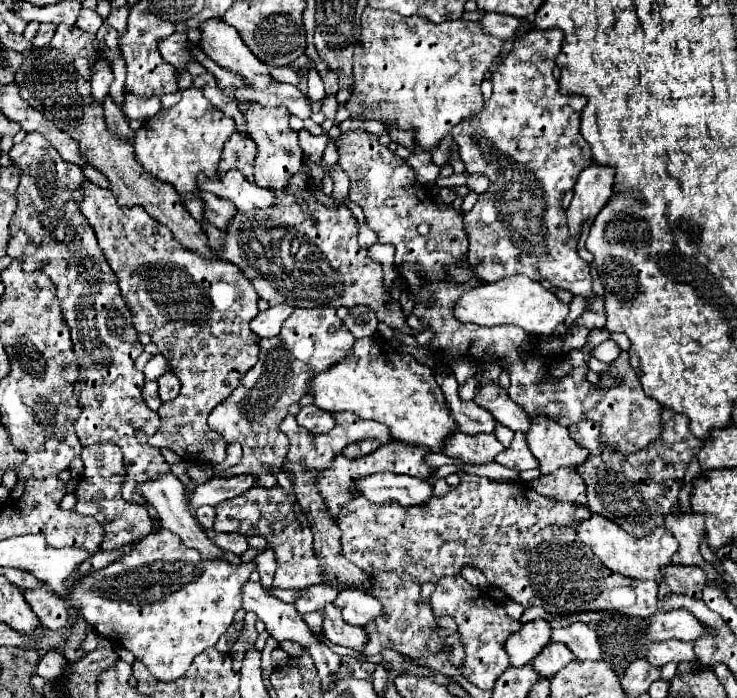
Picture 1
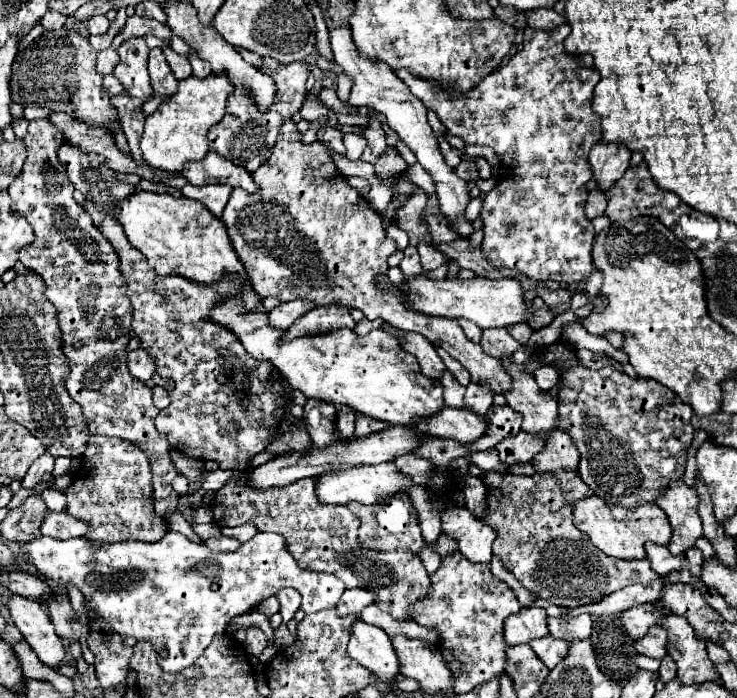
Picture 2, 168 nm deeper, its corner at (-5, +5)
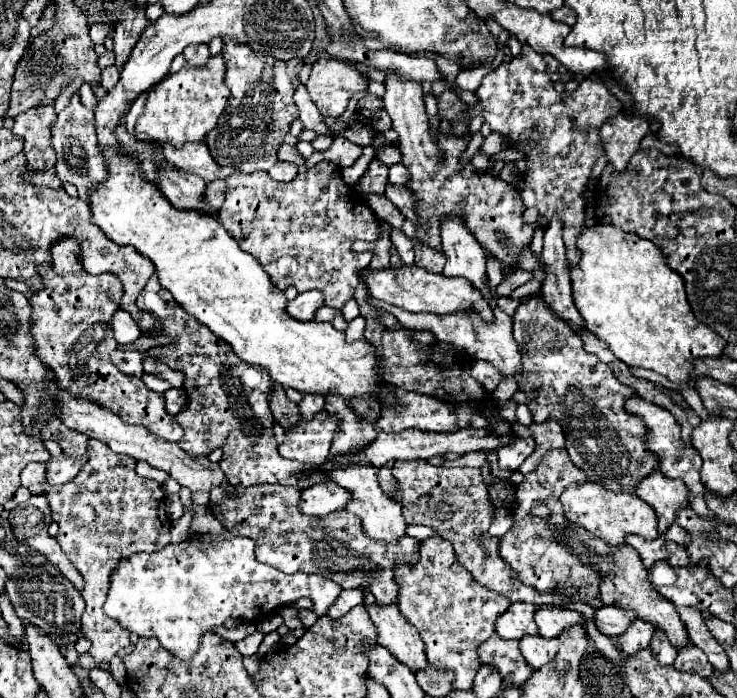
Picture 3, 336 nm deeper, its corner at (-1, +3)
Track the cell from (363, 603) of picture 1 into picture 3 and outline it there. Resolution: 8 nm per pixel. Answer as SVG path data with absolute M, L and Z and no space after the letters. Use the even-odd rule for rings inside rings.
M343 589L337 597L337 601L329 607L329 617L339 619L349 609L353 609L355 605L361 605L361 603L363 603L363 591L361 589Z

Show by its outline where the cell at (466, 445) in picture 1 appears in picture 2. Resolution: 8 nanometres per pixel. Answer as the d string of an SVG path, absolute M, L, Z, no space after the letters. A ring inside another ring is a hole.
M445 407L445 413L437 413L433 421L417 421L417 427L425 435L433 435L439 439L453 439L459 443L475 443L481 439L489 423L483 417L471 415L467 409Z

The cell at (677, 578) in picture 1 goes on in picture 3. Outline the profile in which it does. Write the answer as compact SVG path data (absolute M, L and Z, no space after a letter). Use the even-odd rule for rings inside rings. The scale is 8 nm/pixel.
M625 535L625 541L639 551L645 567L651 567L655 561L667 561L679 567L687 567L691 563L685 551L685 545L679 545L675 541L661 539L661 537L647 541L647 539L641 539L639 535Z

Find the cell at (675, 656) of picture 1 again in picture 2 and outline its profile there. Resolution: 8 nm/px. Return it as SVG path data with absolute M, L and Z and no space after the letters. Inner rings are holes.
M661 627L651 629L645 637L635 641L637 653L641 653L645 657L657 657L657 659L663 659L667 655L667 645L669 645L667 633Z

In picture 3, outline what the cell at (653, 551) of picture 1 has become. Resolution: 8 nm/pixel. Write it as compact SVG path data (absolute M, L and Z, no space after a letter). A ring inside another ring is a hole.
M583 483L583 485L571 485L567 487L559 497L565 517L581 527L585 527L595 537L603 539L609 545L621 545L625 543L625 535L635 533L645 539L657 537L657 517L653 515L653 507L649 507L643 499L637 499L637 495L629 493L613 493L607 491L599 483Z

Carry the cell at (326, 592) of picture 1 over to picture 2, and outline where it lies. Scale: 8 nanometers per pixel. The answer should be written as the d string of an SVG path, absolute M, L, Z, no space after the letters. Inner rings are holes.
M171 529L163 535L163 539L155 543L123 541L123 543L95 545L87 537L57 541L53 537L41 535L27 543L19 543L19 547L27 553L29 561L45 579L53 581L63 589L75 585L85 597L85 607L93 609L103 621L107 621L115 633L131 635L137 641L149 641L157 651L159 667L167 673L179 673L185 667L193 665L193 661L207 649L211 639L227 629L227 623L231 619L251 611L263 599L275 595L277 589L281 587L293 587L301 593L303 597L301 609L305 613L317 613L335 607L345 591L345 585L335 575L301 569L295 563L293 555L287 549L285 539L279 533L257 533L251 541L243 543L241 549L235 553L229 551L213 553L205 543L197 545L189 541L185 535Z

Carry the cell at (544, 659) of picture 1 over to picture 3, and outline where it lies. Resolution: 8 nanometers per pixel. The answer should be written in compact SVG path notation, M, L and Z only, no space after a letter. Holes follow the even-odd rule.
M525 635L525 639L519 641L519 651L531 669L539 669L557 653L557 639L545 639L541 635Z

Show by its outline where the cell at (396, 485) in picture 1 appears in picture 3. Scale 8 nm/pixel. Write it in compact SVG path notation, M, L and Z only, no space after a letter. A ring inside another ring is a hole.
M327 481L317 487L307 487L301 491L299 511L313 515L313 517L325 517L337 509L343 509L349 503L349 491L343 491L343 487L337 487L337 483Z

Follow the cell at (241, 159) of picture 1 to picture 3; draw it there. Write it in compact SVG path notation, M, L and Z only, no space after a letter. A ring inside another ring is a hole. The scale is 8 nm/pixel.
M223 39L223 59L227 63L225 83L231 91L231 103L227 103L217 127L205 137L211 157L217 165L227 165L245 173L263 169L277 181L289 181L297 175L295 163L285 163L277 157L283 137L289 133L291 123L297 119L297 107L293 103L293 91L299 85L299 69L303 59L279 61L265 51L253 51L249 45L237 39Z

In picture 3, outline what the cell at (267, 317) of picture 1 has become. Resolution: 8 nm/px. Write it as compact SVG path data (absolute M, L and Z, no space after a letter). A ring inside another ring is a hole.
M315 291L297 295L297 299L289 301L287 311L291 317L295 317L299 321L311 321L315 315Z

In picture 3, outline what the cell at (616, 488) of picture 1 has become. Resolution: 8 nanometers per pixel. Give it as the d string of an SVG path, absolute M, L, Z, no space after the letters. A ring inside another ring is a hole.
M539 295L531 297L529 301L523 301L517 311L513 313L513 335L519 343L519 351L523 357L521 371L517 373L519 389L525 393L535 393L533 401L527 401L529 411L533 413L533 421L543 423L543 419L557 419L565 431L565 449L569 451L571 461L585 471L589 481L601 483L613 493L633 493L635 485L649 473L659 469L657 457L651 455L645 449L645 423L637 419L637 415L629 415L623 409L623 403L627 395L633 395L635 389L629 385L623 385L613 375L611 367L601 363L597 355L591 355L583 349L583 341L577 333L569 329L567 323L559 321L549 307L545 307L543 299Z

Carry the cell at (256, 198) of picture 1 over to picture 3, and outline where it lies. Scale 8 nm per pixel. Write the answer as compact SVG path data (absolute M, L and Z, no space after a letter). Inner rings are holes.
M169 143L163 145L163 155L173 167L195 173L207 183L217 179L217 163L211 159L206 143L185 143L185 147L173 147Z

